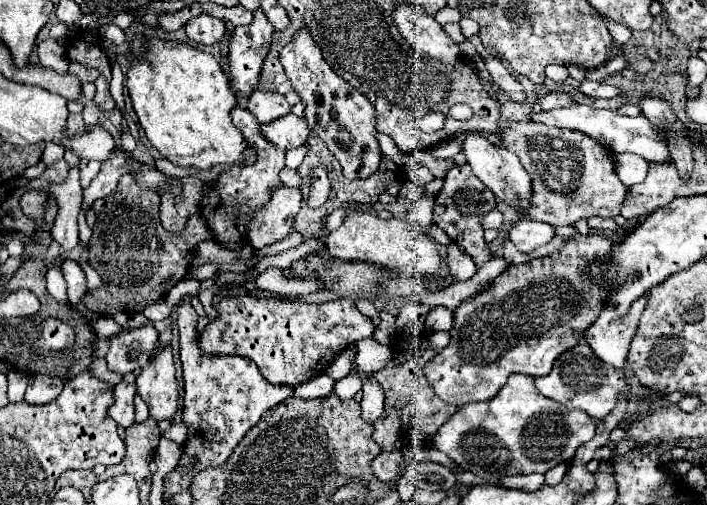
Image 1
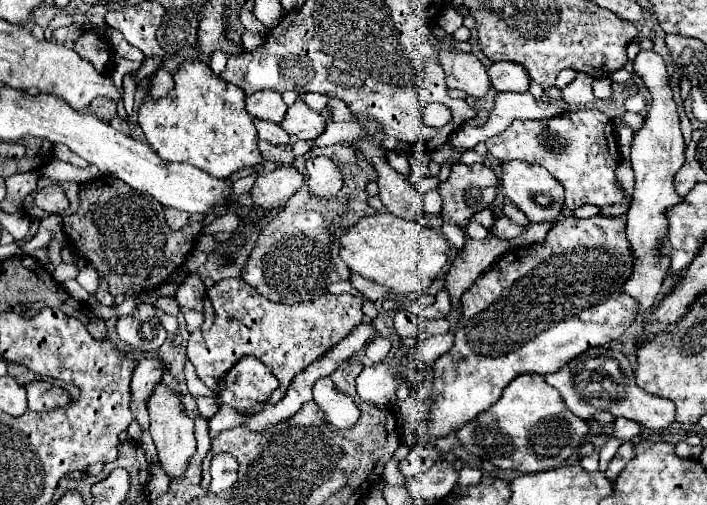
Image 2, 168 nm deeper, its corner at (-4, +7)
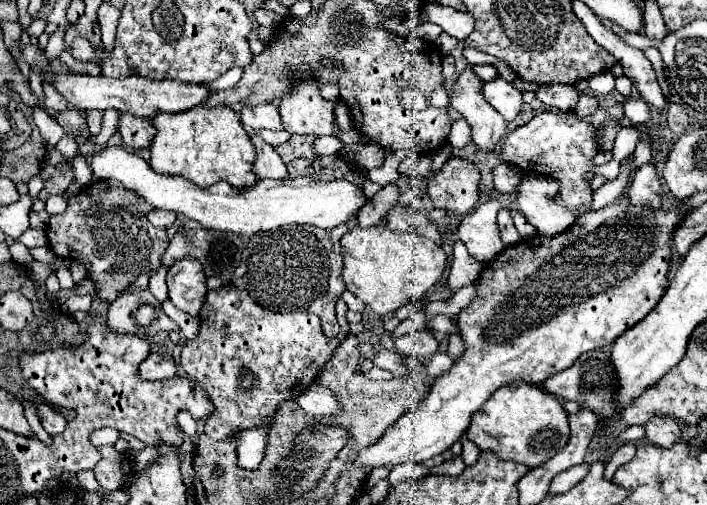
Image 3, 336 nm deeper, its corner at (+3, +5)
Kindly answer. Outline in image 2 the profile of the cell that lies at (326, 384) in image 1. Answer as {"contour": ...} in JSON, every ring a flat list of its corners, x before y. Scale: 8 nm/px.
{"contour":[[319,378,313,386,313,400,323,408,327,420,337,428,349,428,359,418,359,408,353,406,349,396,337,392,331,378]]}

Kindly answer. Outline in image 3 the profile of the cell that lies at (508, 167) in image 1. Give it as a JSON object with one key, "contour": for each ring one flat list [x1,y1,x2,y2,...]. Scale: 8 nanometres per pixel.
{"contour":[[528,176,516,194,518,210,524,212,526,220,548,238,566,232,574,222,576,214,562,204,552,200,552,192,558,192,558,182,548,176]]}

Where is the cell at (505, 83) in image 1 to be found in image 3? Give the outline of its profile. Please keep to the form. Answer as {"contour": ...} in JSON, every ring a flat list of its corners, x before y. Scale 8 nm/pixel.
{"contour":[[478,64,478,66,472,66,472,70,480,80,492,80,498,76,496,66,492,66,492,64]]}

